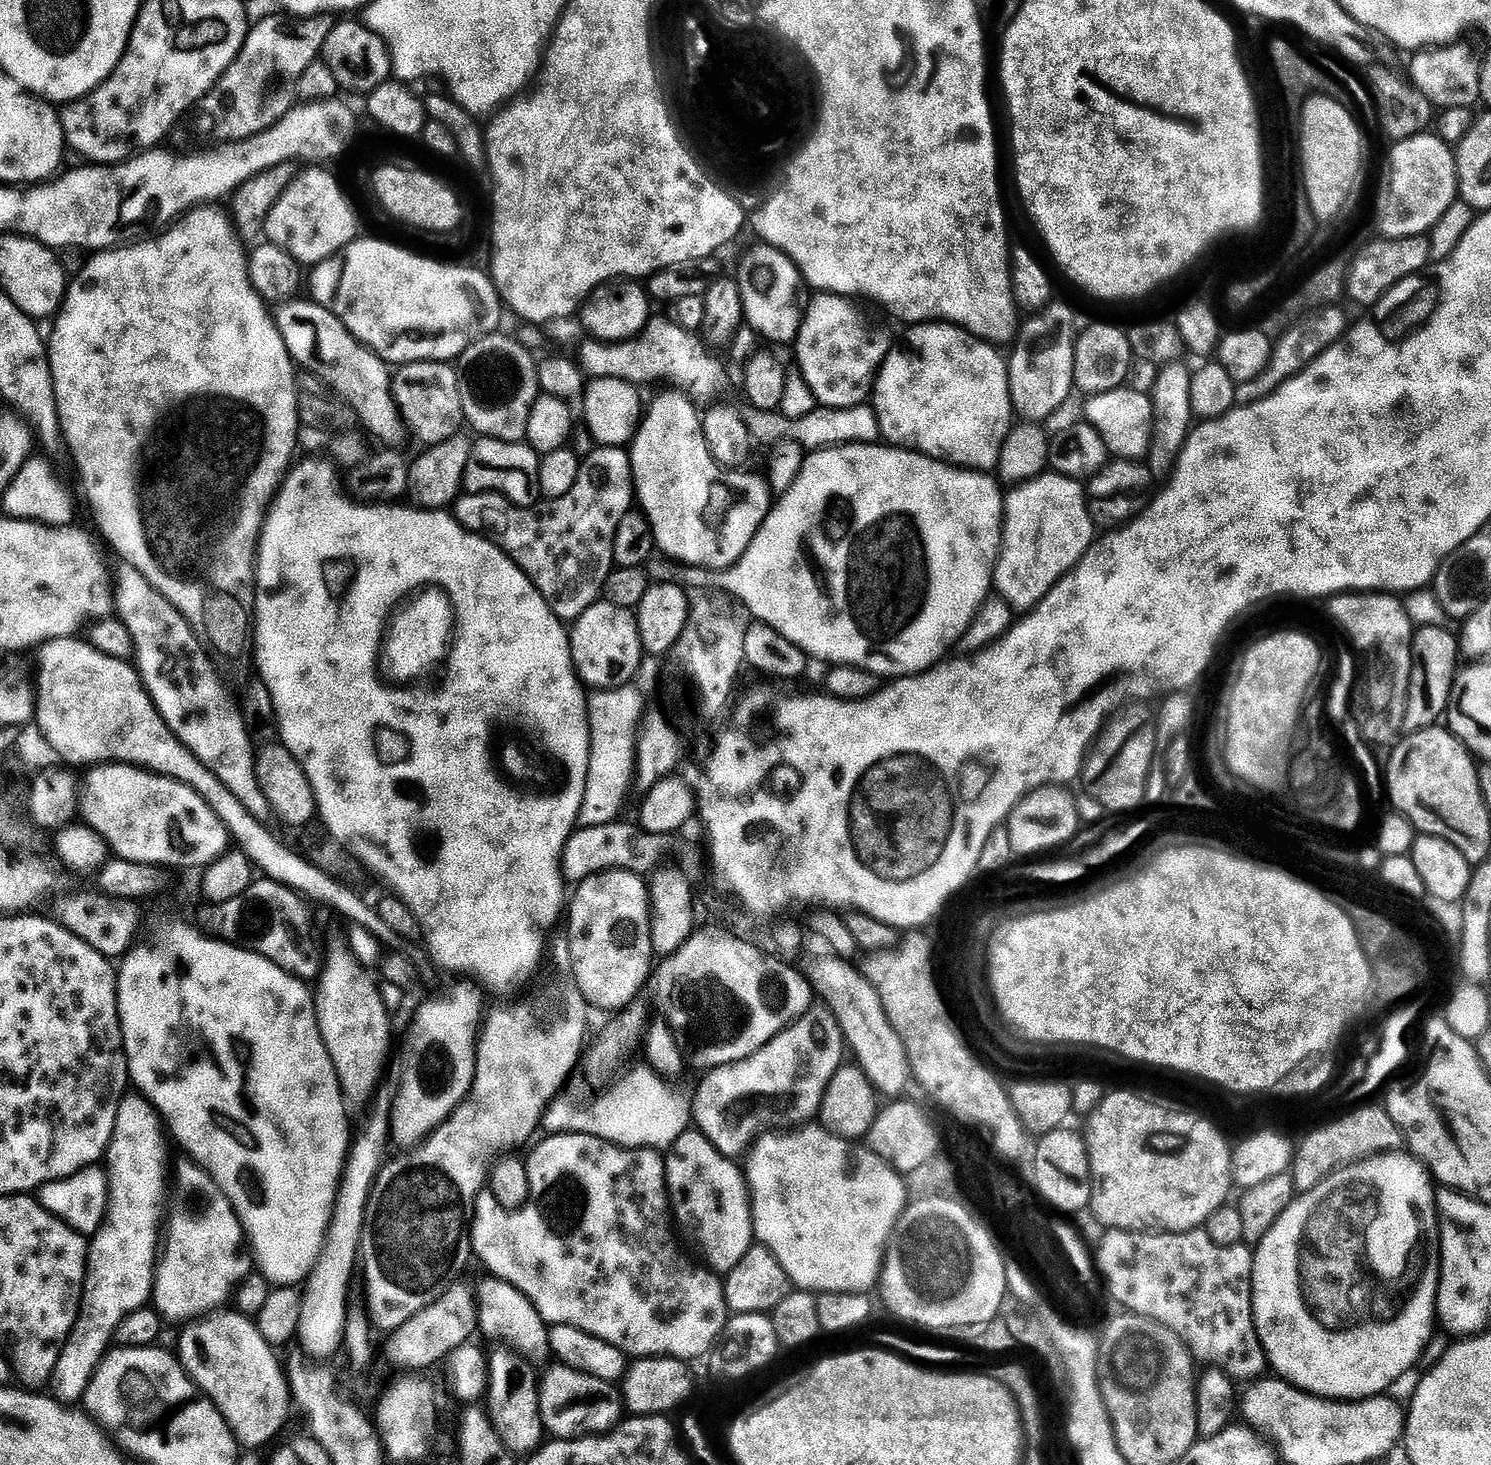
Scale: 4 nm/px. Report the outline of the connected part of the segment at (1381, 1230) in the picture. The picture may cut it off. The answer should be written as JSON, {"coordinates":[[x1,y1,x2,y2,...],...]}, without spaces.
{"coordinates":[[1412,1156,1407,1159,1388,1159,1377,1161,1374,1166,1374,1174,1376,1174,1376,1184,1378,1188,1384,1192,1382,1194,1382,1204,1386,1208,1388,1214,1380,1214,1382,1220,1378,1220,1372,1230,1370,1230,1370,1256,1372,1262,1376,1266,1376,1270,1384,1276,1398,1276,1402,1272,1404,1266,1404,1254,1412,1248,1414,1238,1416,1238,1416,1220,1412,1214,1412,1204,1424,1204,1428,1206,1428,1212,1436,1212,1436,1194,1437,1189,1434,1187,1434,1180,1431,1175,1426,1171,1423,1164]]}

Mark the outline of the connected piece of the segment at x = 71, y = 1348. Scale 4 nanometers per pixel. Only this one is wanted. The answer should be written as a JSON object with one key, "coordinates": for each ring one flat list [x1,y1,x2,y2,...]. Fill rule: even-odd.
{"coordinates":[[125,1095,118,1106,114,1134,106,1153,106,1171,112,1177,108,1181,108,1214,103,1228,91,1237,88,1246,88,1273,84,1279,80,1313,52,1371,50,1392,53,1397,83,1398,96,1367,113,1347,118,1326,130,1313,152,1300,158,1267,158,1239,166,1214,166,1193,170,1188,169,1173,168,1176,164,1173,164,1151,169,1141,166,1136,164,1141,163,1135,160,1113,143,1096],[116,1176,152,1177,142,1181,137,1188,120,1188]]}

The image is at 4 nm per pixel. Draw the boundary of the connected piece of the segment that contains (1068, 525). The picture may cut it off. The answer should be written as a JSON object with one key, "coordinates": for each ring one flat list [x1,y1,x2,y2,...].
{"coordinates":[[1045,474,1013,487,1007,493,1004,539,996,561,994,588,1013,609,1035,608,1092,547,1098,529,1088,513,1090,500,1084,497,1084,488,1081,481,1071,480,1069,476]]}

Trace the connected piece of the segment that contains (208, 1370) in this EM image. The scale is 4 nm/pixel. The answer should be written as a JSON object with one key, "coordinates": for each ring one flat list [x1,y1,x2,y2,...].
{"coordinates":[[218,1310,218,1318,212,1317,212,1322,205,1322,202,1318,202,1326,195,1328,191,1323,185,1327,185,1330,179,1333,179,1345,178,1345,178,1359,184,1366,184,1371,187,1372,190,1379,195,1382,196,1387,216,1405,217,1410,224,1415,224,1421,230,1426,230,1430,236,1435,236,1443,248,1448,260,1448,263,1444,268,1444,280,1431,284,1428,284,1423,288,1420,288,1411,293,1411,294,1403,290,1395,290,1389,288,1386,288,1379,286,1377,285,1369,282,1367,282,1362,276,1358,277,1349,273,1345,266,1342,266,1338,262,1338,260,1329,256,1327,255,1323,247,1315,241,1315,236,1310]]}

